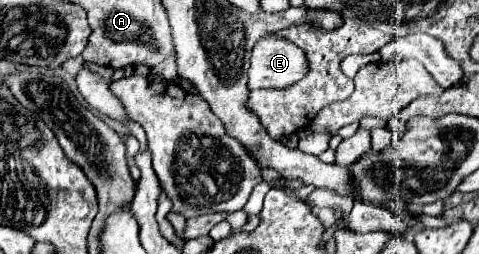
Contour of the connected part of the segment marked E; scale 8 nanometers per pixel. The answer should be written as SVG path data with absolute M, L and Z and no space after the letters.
M267 32L251 52L249 90L287 88L307 76L307 54L287 38Z

